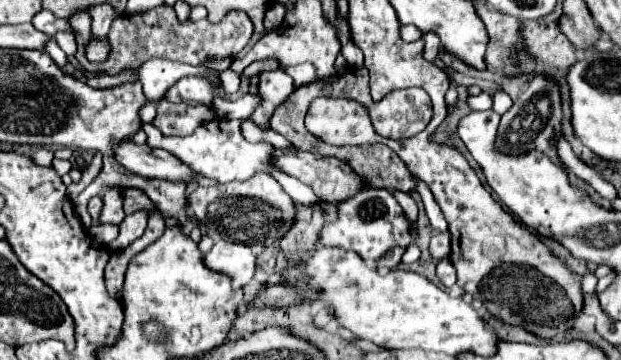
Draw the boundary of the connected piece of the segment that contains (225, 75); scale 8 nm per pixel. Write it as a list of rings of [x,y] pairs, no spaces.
[[[230,68],[220,74],[220,80],[222,80],[222,84],[224,84],[226,94],[234,94],[234,92],[238,90],[238,86],[240,86],[240,76],[238,76],[234,70],[230,70]]]

